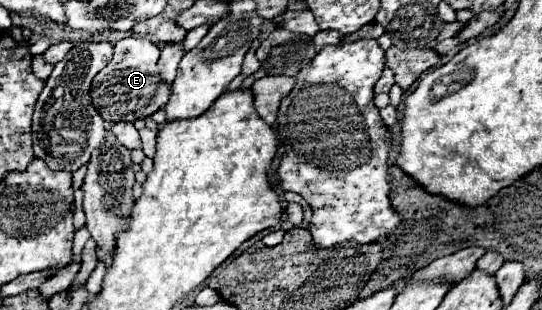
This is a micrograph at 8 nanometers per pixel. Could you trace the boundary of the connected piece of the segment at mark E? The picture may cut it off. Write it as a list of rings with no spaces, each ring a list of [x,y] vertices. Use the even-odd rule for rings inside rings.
[[[125,37],[117,41],[113,59],[93,77],[91,83],[91,101],[107,123],[145,119],[167,103],[169,87],[159,79],[157,59],[159,47],[149,39]]]

